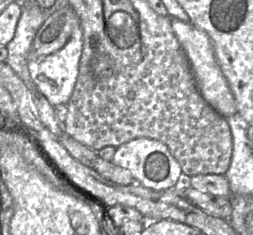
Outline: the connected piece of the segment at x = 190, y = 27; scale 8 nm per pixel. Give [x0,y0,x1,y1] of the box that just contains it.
[171,17,237,118]

